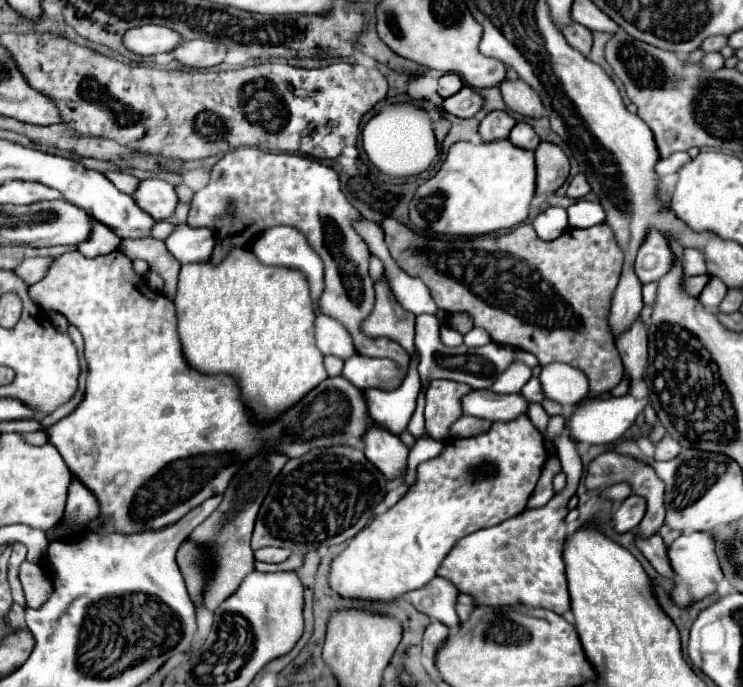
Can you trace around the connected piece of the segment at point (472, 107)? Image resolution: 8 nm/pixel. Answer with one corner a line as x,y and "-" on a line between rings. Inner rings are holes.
463,86
457,94
449,96
445,102
443,102
443,108
453,114
453,116
459,116
459,118
473,118
481,108
483,108
483,96
475,90
475,88
469,88
469,86

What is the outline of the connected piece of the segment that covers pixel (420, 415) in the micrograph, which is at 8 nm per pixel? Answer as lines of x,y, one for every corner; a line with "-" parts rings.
422,386
417,398
417,405
413,416
411,416
411,422
407,426
407,432
413,436
413,438
427,438
427,430
425,430
425,419
424,419
424,409
425,409
425,390
426,387

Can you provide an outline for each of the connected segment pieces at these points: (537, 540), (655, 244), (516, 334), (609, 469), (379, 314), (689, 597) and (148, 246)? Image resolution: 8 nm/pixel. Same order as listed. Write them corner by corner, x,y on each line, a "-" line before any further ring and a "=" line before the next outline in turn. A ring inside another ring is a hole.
563,430
553,440
561,468
567,472
567,492
553,496
545,506
527,510
519,516
509,518
497,526
467,534
455,542
455,548
447,554
437,574
451,580
459,592
467,592
475,598
475,604
525,604
529,608
547,608
555,614
563,614
569,608
569,592
565,578
563,546
567,540
567,502
575,494
581,478
581,458
575,444
567,440
=
649,228
643,244
639,246
637,260
635,260
635,274
639,282
649,284
659,280
671,268
671,262
673,256
665,236
655,228
=
385,218
381,228
395,264
405,274
425,282
439,310
449,314
471,314
475,326
485,328
493,342
531,352
537,356
541,366
565,362
579,368
589,378
589,396
599,396
621,382
623,364
607,324
607,312
621,276
623,250
607,224
597,224
585,230
569,228
551,242
539,240
531,224
521,224
497,238
463,236
451,240
417,234
395,218
=
603,452
599,454
595,460
589,462
587,466
587,476
585,476
585,486
587,490
599,490
599,488
609,488
613,484
619,484
619,482
627,482
633,490
633,494
637,496
643,496
647,500
647,512
645,512
645,518
641,520
641,524
637,526
639,532
657,532
657,528
665,522
665,506
663,506
663,490
665,490
665,484
657,478
655,470
641,462
641,460
635,460
633,456
621,456
617,452
=
383,274
381,280
375,282
377,304
371,316
363,322
363,332
367,336
385,336
399,342
409,354
413,354
413,338
415,338
415,314
407,312
389,288
389,280
=
709,532
681,534
667,548
667,556
669,556
669,564
675,572
673,588
669,592
669,598
673,600
675,606
685,608
685,606
691,606
693,602
699,602
705,596
711,596
711,594
717,592
717,584
723,580
723,572
721,572
719,560
715,560
715,548
711,544
711,534
=
143,238
143,240
123,240
121,242
121,250
127,252
127,256
133,258
143,258
149,262
151,270
157,272
163,280
163,294
169,300
175,300
177,294
177,276
179,276
179,260
175,256
171,256
171,252
167,252
165,244
161,240
155,238

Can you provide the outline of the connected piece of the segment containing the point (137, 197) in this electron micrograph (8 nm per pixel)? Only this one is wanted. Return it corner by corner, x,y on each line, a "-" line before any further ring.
159,178
141,180
137,190
133,192
133,200
143,212
153,216
155,220
163,220
171,216
179,202
175,188
169,182
159,180

